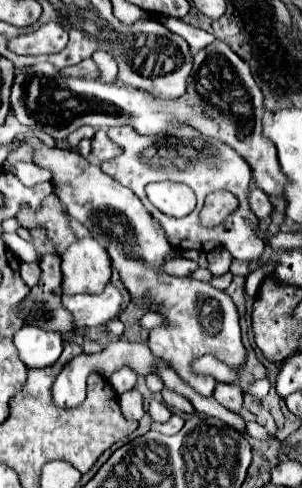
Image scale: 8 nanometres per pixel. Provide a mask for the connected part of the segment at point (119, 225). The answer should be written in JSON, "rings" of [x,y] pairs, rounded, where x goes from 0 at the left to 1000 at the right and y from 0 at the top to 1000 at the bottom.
{"rings":[[[93,283],[113,299],[113,336],[172,348],[185,377],[179,389],[212,418],[219,434],[265,451],[305,484],[351,508],[371,529],[371,549],[397,557],[397,570],[450,623],[510,635],[556,635],[556,664],[497,676],[497,717],[556,738],[589,770],[669,811],[702,811],[709,779],[682,770],[649,770],[629,758],[629,742],[669,725],[702,725],[768,758],[801,762],[815,746],[815,713],[801,705],[788,639],[775,619],[748,598],[702,590],[689,578],[656,578],[636,570],[576,570],[530,553],[536,537],[563,520],[563,500],[550,496],[523,455],[497,447],[450,398],[377,373],[325,340],[285,332],[245,307],[159,303],[119,283]]]}

